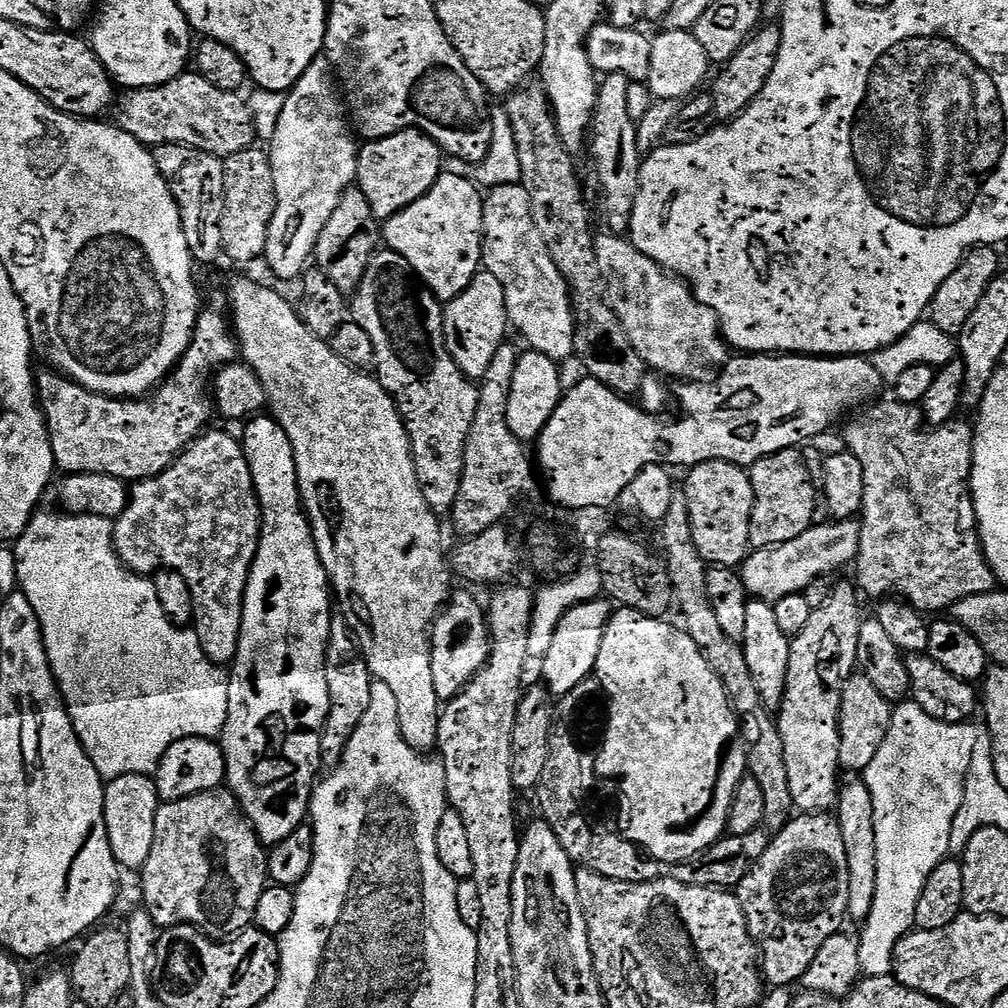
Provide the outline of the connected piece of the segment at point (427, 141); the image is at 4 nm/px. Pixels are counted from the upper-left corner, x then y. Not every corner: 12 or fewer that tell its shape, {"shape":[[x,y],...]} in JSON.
{"shape":[[417,128],[365,143],[355,183],[377,221],[429,192],[440,147]]}

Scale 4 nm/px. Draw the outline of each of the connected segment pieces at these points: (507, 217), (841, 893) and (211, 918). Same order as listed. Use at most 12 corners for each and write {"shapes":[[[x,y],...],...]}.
{"shapes":[[[523,184],[484,196],[483,267],[529,349],[564,362],[576,324]],[[796,814],[736,885],[772,988],[848,916],[840,821]],[[223,787],[161,803],[139,876],[157,929],[231,938],[266,852]]]}

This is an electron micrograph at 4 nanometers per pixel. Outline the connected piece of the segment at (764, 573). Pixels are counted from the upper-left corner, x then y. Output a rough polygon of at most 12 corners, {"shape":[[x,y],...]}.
{"shape":[[860,521],[817,523],[755,549],[738,572],[775,602],[849,567]]}

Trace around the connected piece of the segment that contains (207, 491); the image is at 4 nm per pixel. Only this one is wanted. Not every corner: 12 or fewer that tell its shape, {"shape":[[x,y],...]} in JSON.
{"shape":[[205,431],[131,485],[125,568],[186,578],[235,661],[260,503],[244,445]]}

